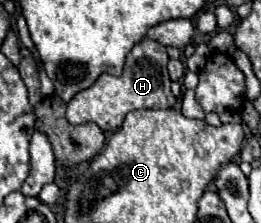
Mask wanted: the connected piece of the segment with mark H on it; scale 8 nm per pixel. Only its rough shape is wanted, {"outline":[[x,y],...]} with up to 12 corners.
{"outline":[[142,39],[120,77],[100,75],[66,109],[70,125],[120,129],[136,109],[170,109],[166,47]]}

